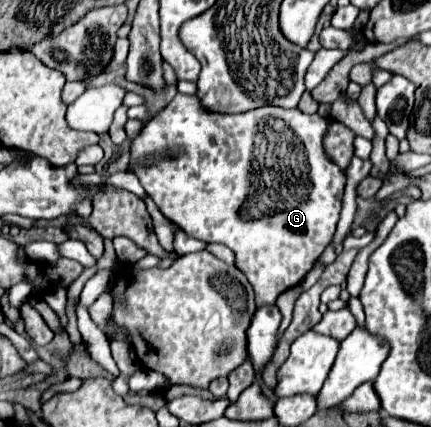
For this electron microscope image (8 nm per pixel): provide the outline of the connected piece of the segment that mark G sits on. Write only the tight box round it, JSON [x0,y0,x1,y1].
[128,94,346,306]

